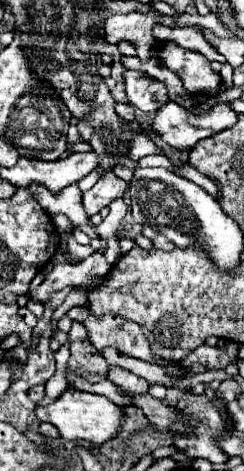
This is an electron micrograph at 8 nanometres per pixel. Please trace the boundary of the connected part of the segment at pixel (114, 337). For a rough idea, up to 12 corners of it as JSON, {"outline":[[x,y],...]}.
{"outline":[[71,308],[71,320],[87,326],[97,350],[171,364],[155,358],[135,322],[121,316],[95,318],[87,308]]}

